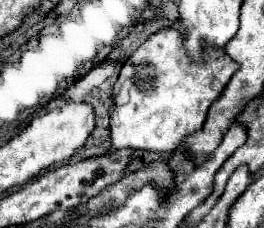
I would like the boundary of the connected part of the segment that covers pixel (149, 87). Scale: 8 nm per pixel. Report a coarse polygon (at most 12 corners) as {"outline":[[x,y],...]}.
{"outline":[[150,35],[114,83],[116,149],[170,153],[236,73]]}

